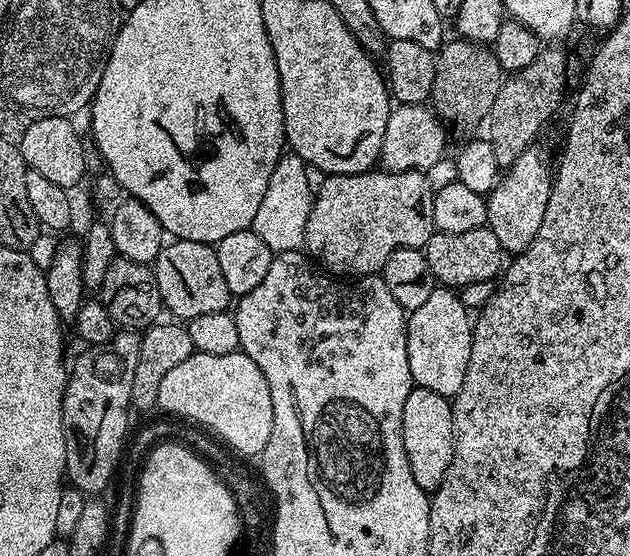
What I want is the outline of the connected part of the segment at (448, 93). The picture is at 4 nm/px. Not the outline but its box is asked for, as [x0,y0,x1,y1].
[429,39,505,128]

